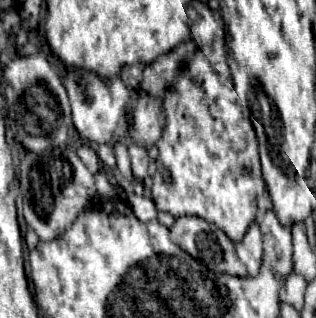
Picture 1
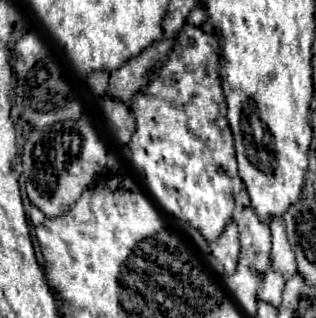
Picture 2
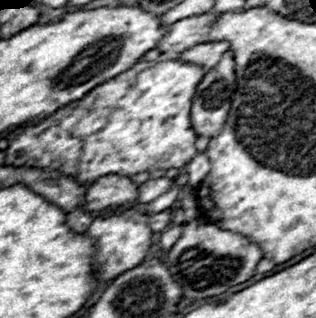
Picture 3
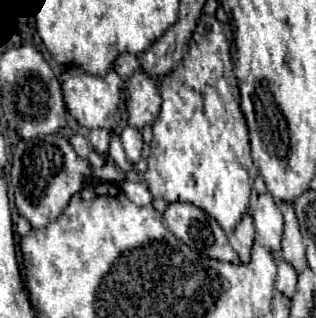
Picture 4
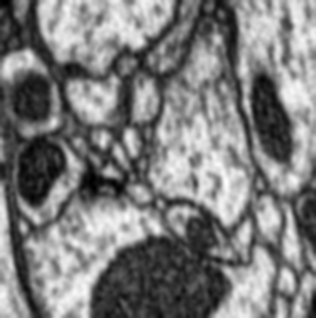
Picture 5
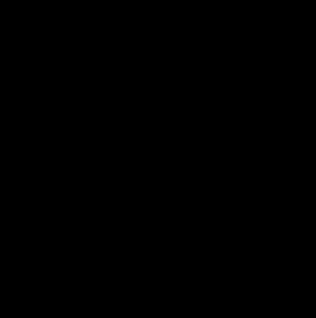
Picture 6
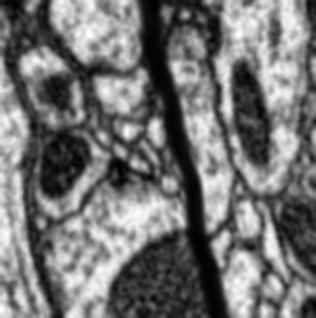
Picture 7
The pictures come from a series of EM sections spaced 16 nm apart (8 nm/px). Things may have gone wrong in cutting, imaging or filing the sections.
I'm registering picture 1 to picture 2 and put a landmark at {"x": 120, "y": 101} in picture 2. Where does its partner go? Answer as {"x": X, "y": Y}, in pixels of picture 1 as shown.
{"x": 154, "y": 95}

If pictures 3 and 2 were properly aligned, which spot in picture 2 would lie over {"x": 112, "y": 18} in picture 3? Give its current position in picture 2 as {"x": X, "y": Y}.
{"x": 292, "y": 170}

